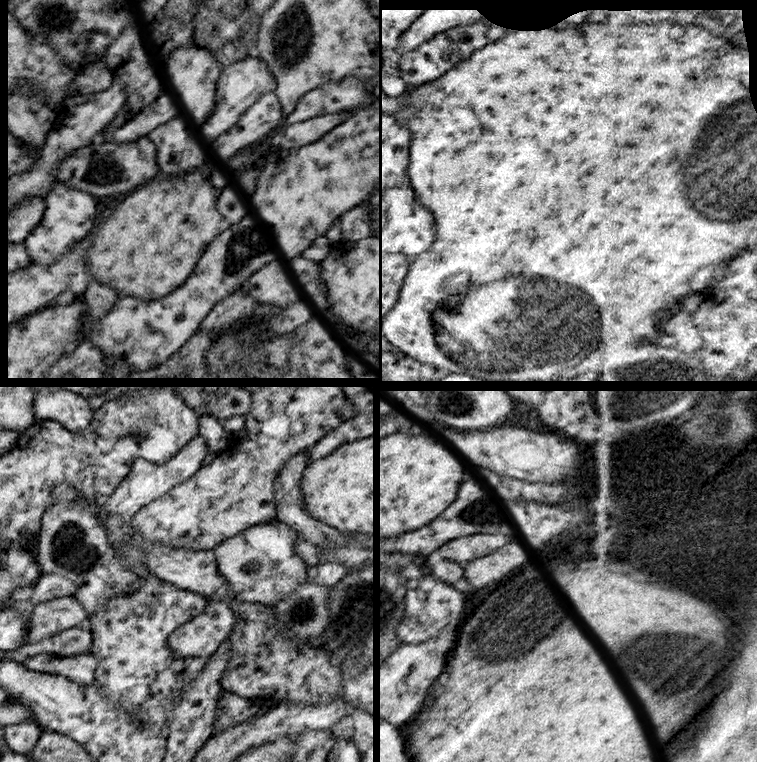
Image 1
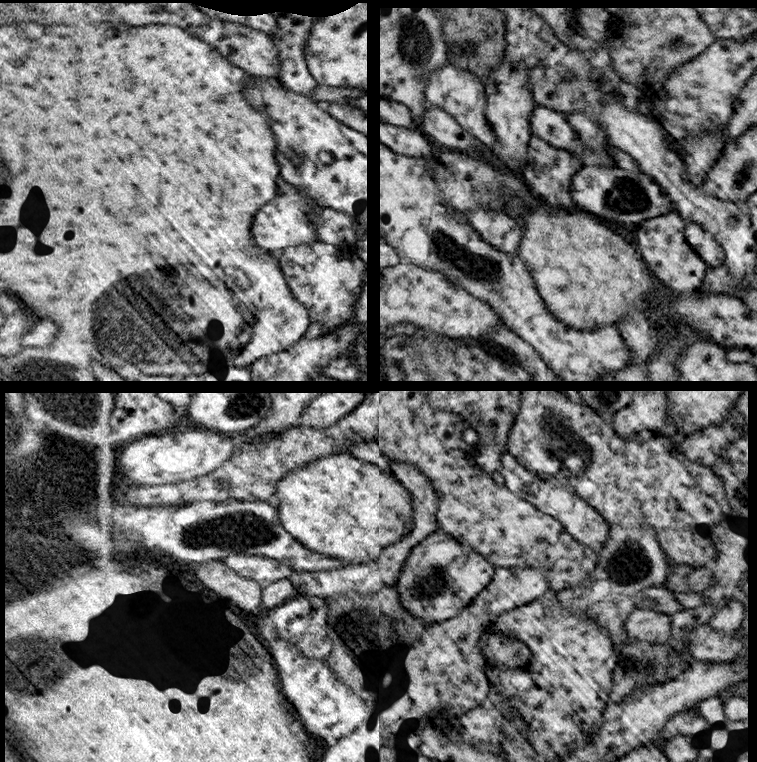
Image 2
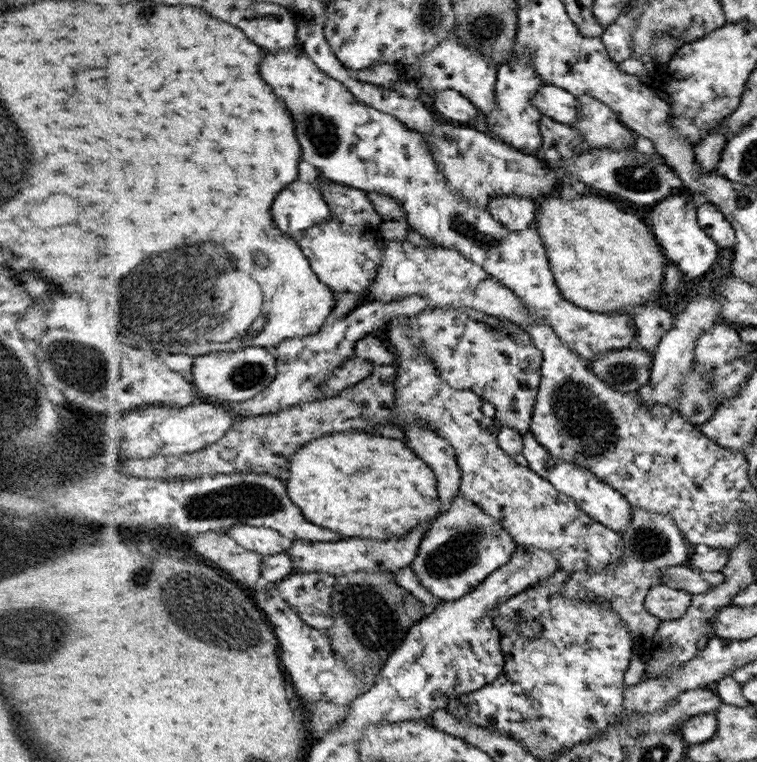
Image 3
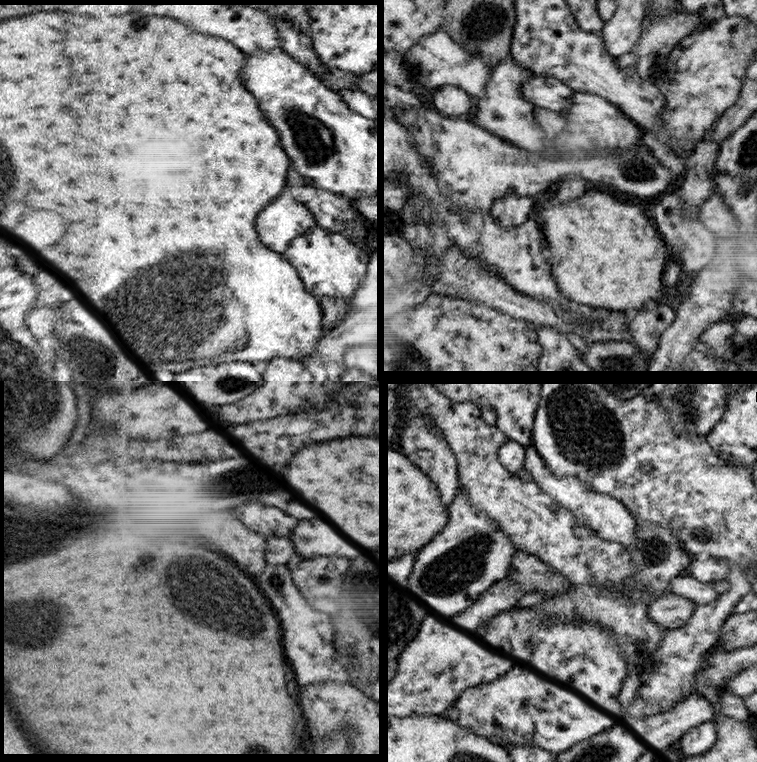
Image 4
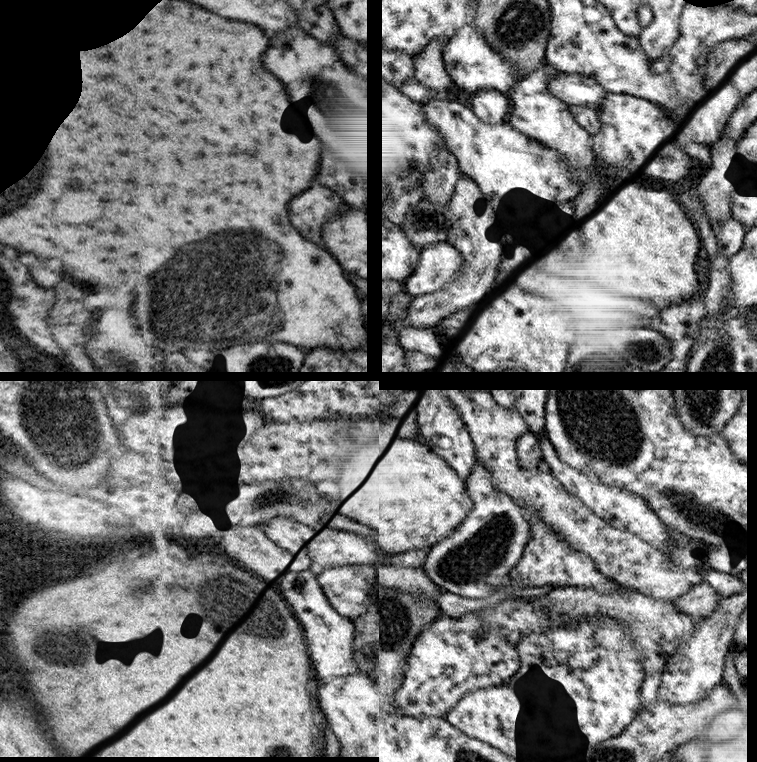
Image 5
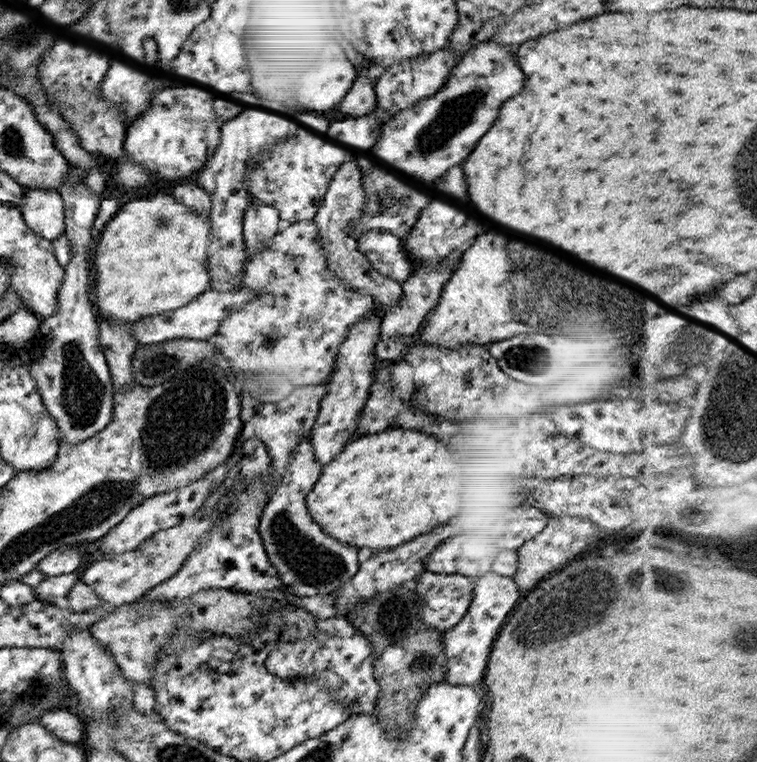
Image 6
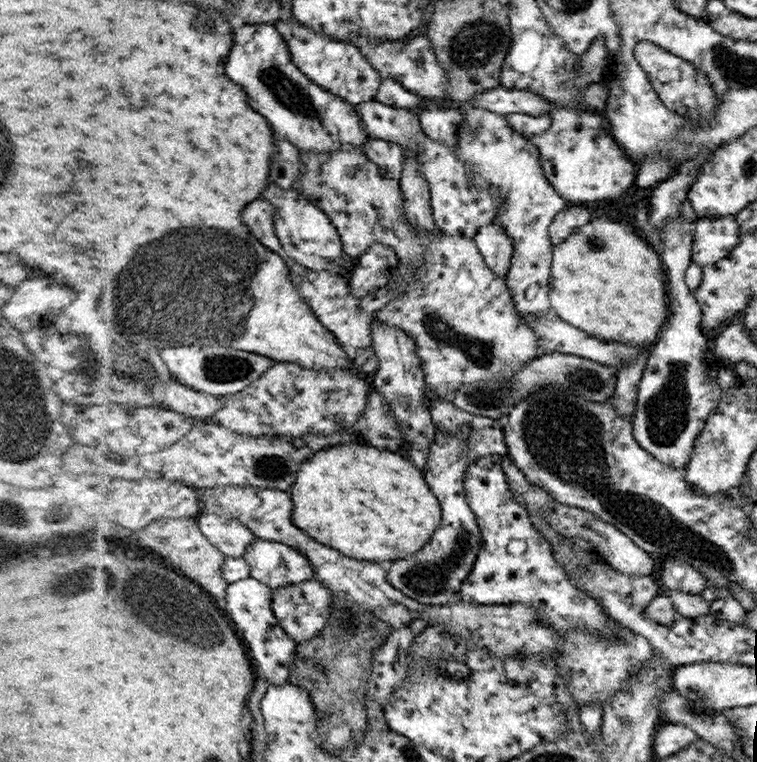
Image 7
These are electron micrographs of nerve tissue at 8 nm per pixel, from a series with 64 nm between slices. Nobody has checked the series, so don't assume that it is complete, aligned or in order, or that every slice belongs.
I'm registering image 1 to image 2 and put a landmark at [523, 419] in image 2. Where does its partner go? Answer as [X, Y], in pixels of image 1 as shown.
[183, 403]

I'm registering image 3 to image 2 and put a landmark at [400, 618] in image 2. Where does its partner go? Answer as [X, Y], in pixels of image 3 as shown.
[420, 593]

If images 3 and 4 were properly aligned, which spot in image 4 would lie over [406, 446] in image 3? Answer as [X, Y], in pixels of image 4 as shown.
[407, 458]

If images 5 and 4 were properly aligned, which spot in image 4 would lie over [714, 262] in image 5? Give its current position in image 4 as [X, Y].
[681, 274]

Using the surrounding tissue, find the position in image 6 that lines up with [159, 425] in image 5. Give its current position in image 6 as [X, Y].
[645, 415]

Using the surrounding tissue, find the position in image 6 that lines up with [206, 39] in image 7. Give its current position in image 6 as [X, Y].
[548, 55]

